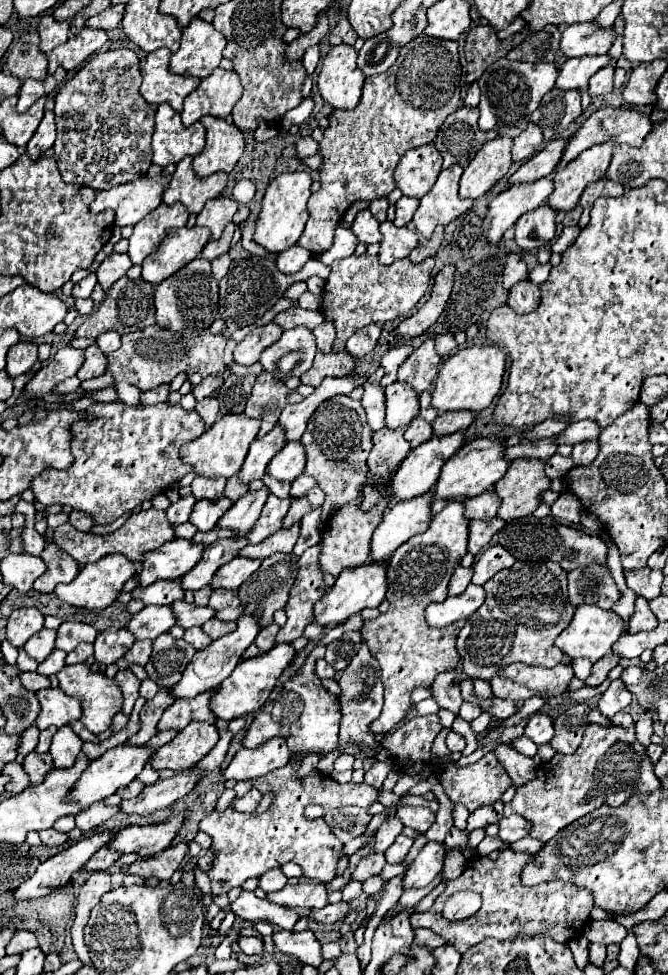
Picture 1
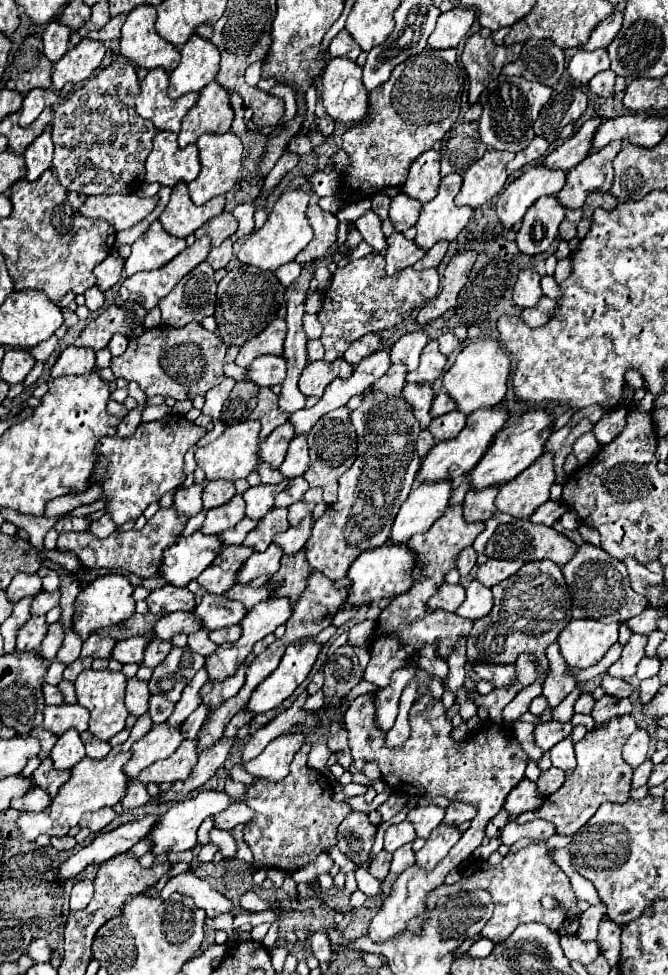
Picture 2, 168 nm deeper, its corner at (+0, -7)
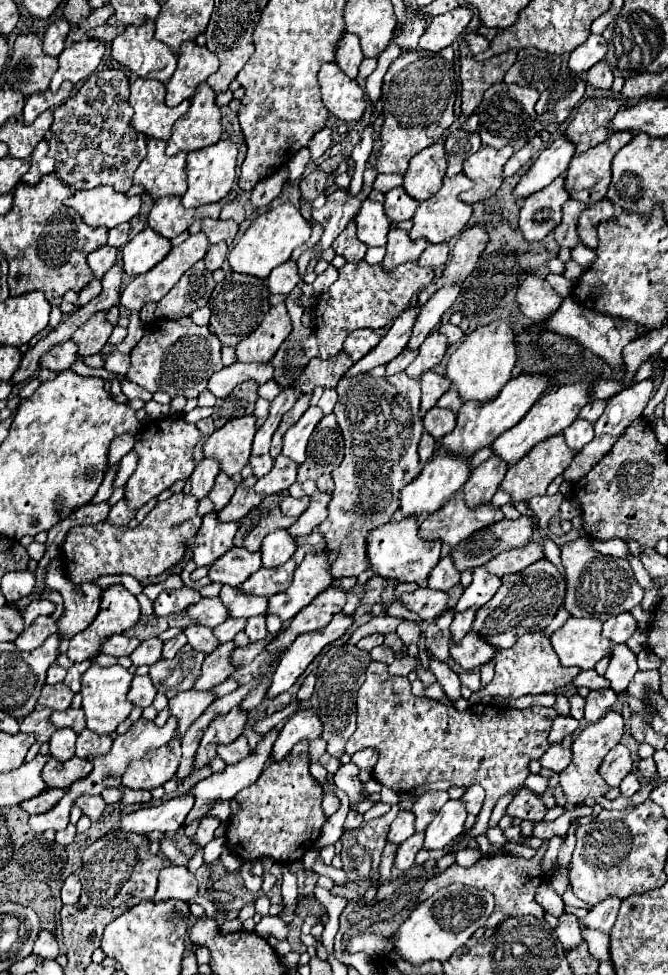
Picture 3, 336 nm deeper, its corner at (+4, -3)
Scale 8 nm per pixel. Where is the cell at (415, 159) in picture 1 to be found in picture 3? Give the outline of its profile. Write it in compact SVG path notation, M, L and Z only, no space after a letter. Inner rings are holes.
M435 143L415 155L405 173L403 189L417 201L433 197L445 175L445 149L443 143Z

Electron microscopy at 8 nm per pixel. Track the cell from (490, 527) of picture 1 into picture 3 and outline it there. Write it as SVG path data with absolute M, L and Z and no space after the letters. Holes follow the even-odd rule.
M451 553L441 557L441 561L435 565L433 573L429 575L427 583L431 589L441 589L441 591L449 591L451 587L459 585L459 571L457 567L453 565L453 557Z

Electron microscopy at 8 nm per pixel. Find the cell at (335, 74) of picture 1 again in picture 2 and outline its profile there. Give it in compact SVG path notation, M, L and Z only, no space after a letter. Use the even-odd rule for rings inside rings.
M331 59L323 71L323 105L333 121L359 123L367 115L369 97L361 81L361 67L349 59Z

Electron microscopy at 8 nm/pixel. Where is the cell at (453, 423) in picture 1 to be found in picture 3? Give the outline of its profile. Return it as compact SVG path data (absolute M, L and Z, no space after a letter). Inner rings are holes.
M433 407L425 413L423 417L423 425L425 425L425 431L431 433L435 439L447 435L449 431L455 429L455 423L457 423L457 417L453 411L449 409L441 409L441 407Z

